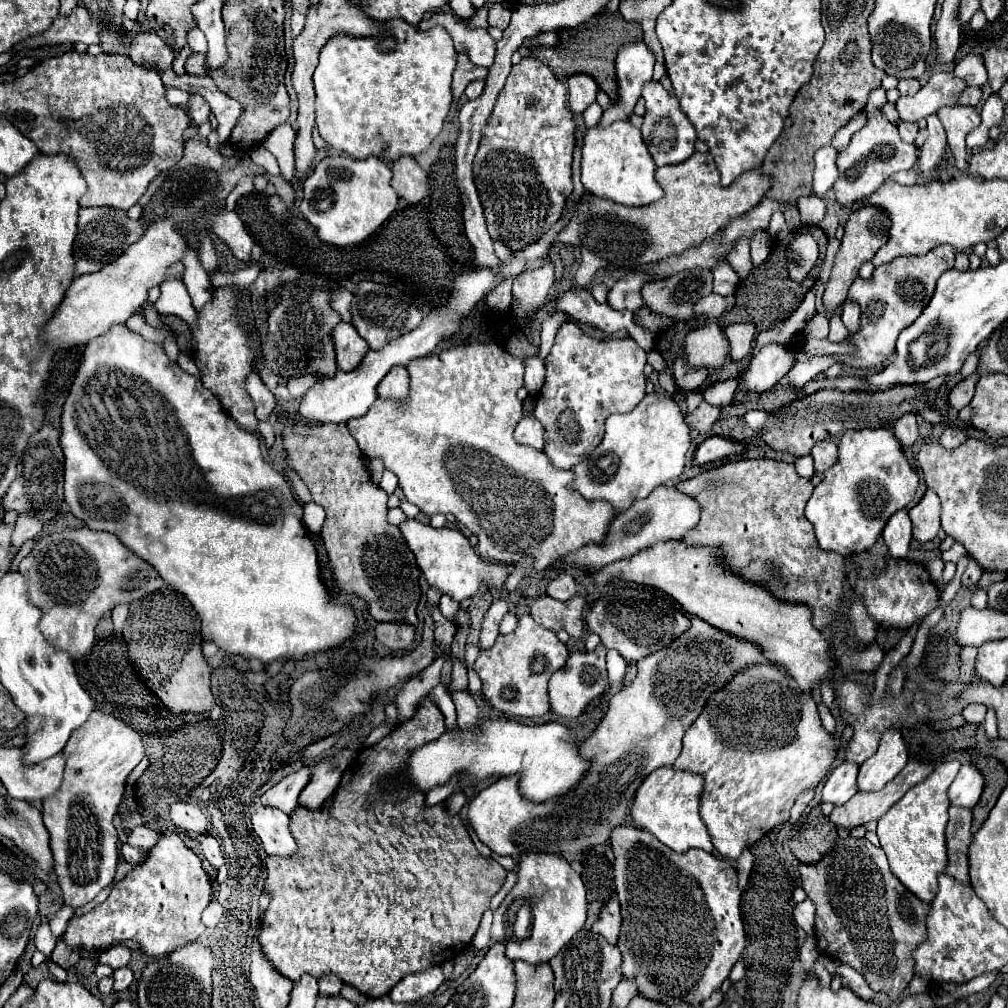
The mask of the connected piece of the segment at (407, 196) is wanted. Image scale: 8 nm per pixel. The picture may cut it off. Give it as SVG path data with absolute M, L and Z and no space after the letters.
M414 157L396 159L392 163L392 173L394 173L392 187L406 203L416 205L424 199L428 191L428 175L422 171Z

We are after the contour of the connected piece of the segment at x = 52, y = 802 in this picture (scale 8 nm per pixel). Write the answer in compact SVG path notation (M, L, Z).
M94 709L86 725L80 725L78 729L72 731L70 741L62 749L62 755L66 757L62 785L54 793L54 797L50 795L42 801L42 819L50 831L54 871L64 893L64 905L76 909L90 903L114 879L114 871L118 865L118 833L112 825L112 817L118 811L126 777L144 757L144 747L140 735L130 725L126 725L122 719L116 719L114 715L106 715L100 709Z

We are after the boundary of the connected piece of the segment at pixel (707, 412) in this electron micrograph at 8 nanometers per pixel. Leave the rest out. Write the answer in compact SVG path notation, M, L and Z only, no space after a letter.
M704 401L692 415L686 415L686 423L688 423L690 427L696 427L696 429L704 435L704 433L710 431L710 427L712 427L712 423L718 419L720 411L722 411L722 407L710 405L710 403Z

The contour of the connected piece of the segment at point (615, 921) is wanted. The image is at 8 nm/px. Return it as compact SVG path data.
M610 897L604 907L598 913L596 923L592 925L594 933L600 933L606 941L610 941L612 945L616 945L618 941L618 933L620 933L620 905L616 897Z

